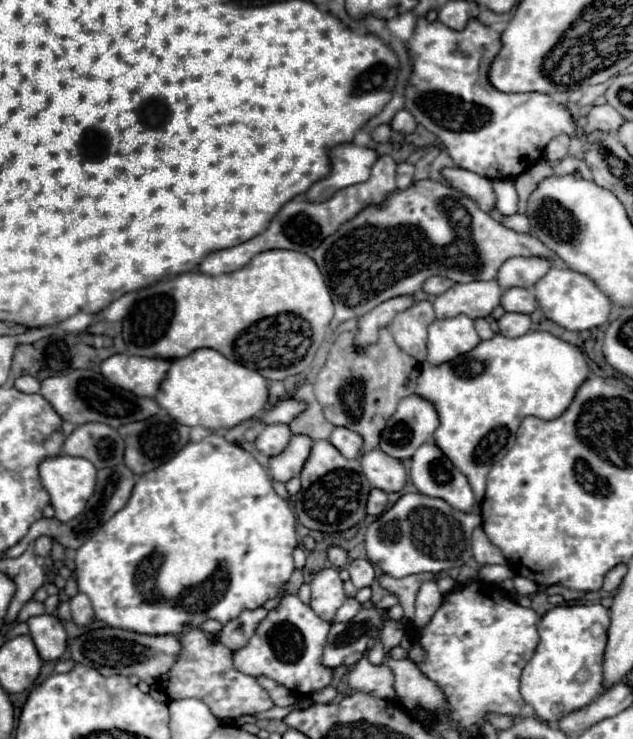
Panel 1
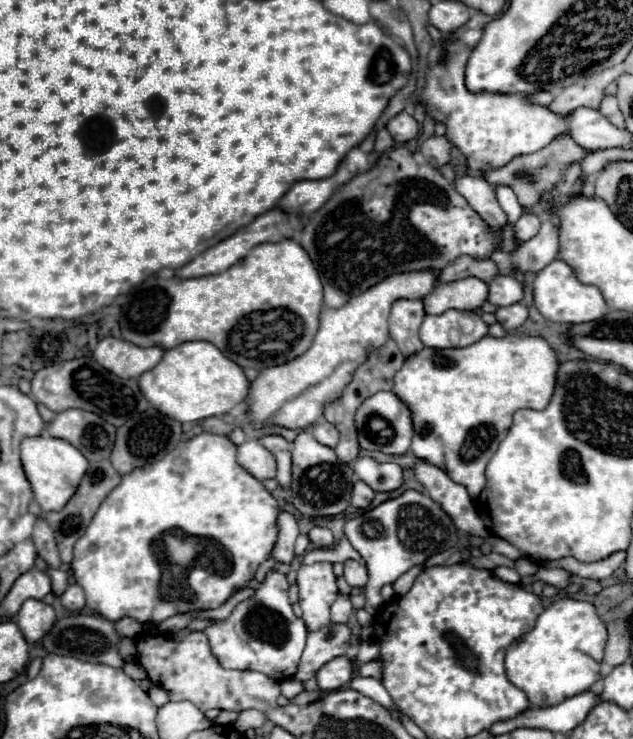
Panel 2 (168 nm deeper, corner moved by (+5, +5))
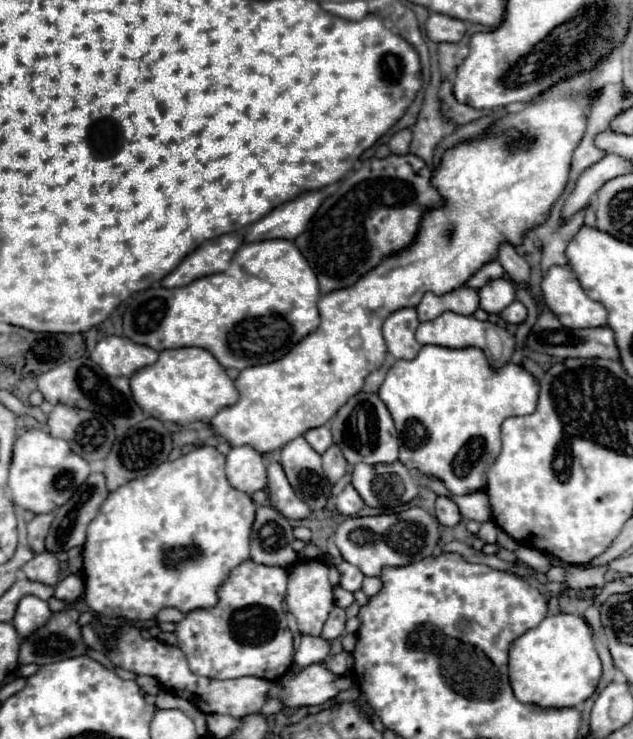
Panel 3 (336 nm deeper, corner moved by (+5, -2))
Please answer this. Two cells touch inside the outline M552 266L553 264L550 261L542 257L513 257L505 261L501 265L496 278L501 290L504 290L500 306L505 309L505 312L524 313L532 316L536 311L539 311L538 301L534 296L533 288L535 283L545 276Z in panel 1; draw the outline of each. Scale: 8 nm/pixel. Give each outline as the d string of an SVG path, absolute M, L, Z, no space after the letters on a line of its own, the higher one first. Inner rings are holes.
M513 257L501 265L496 281L501 290L512 287L533 289L553 264L542 257Z
M512 287L504 290L500 306L505 309L505 312L524 313L529 316L539 311L538 301L533 289L530 288Z

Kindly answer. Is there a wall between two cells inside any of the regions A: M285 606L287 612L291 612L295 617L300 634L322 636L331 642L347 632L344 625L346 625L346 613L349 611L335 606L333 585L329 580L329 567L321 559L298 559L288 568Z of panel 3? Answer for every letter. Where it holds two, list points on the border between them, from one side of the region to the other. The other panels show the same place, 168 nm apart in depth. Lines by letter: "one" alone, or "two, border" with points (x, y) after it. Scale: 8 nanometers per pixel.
A: two, border (334, 605), (323, 623), (321, 635)

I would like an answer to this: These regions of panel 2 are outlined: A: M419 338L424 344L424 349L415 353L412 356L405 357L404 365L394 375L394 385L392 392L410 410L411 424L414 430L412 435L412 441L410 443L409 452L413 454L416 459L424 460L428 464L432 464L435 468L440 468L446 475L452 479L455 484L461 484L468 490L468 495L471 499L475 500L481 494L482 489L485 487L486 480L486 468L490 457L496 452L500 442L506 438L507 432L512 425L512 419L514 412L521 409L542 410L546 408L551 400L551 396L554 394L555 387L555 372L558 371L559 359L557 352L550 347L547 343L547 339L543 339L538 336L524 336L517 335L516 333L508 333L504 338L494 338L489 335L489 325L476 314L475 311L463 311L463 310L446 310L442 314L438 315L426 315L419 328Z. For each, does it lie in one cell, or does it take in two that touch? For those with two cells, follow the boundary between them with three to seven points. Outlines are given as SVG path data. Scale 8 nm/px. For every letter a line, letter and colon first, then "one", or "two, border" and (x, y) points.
A: two, border (489, 335), (485, 335), (461, 347), (425, 347)

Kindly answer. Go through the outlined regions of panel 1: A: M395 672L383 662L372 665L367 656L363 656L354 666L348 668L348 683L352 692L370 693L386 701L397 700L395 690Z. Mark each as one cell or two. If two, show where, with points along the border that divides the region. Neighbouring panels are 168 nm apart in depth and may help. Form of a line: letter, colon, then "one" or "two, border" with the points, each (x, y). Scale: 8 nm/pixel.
A: one

